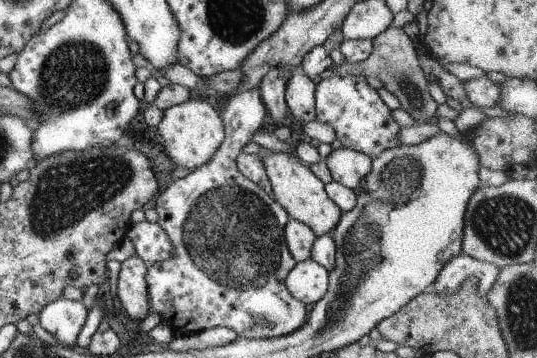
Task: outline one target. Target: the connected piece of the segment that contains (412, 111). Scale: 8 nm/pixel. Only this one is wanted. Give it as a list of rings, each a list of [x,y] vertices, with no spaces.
[[[388,27],[384,32],[377,34],[371,40],[371,53],[362,62],[349,63],[348,61],[336,66],[332,64],[333,71],[340,77],[356,74],[376,77],[382,82],[383,87],[396,96],[400,102],[400,108],[411,116],[416,123],[427,122],[436,109],[436,102],[428,95],[428,83],[424,80],[420,66],[416,59],[416,45],[410,41],[402,28]]]

